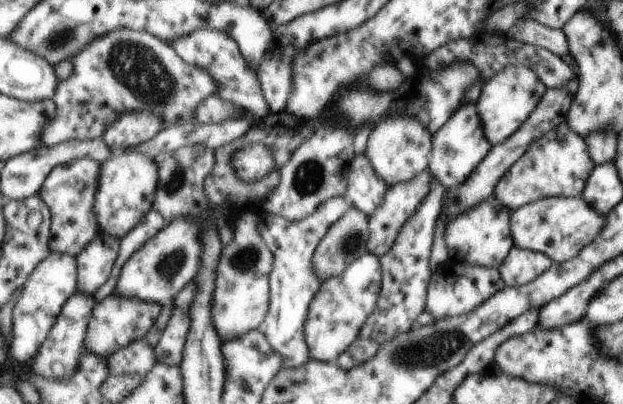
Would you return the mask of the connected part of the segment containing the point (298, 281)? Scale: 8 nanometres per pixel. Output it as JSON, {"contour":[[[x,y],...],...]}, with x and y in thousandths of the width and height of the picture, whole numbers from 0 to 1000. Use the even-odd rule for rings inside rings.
{"contour":[[[552,485],[536,488],[510,507],[507,520],[488,545],[462,547],[453,537],[430,535],[419,540],[419,577],[440,631],[438,666],[433,676],[433,762],[421,817],[438,851],[440,866],[453,879],[451,911],[480,908],[491,894],[504,894],[494,876],[485,827],[496,748],[514,703],[504,683],[499,639],[530,557],[543,550],[563,510],[565,505]]]}

